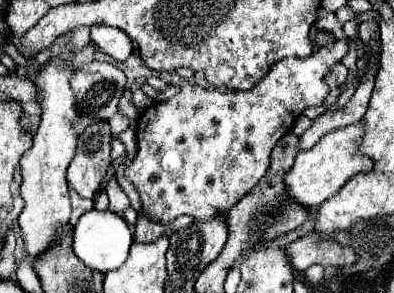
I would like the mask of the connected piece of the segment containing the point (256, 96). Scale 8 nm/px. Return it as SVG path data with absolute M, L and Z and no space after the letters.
M337 40L337 42L331 44L329 48L319 48L319 50L315 50L309 58L283 58L283 60L279 60L277 64L271 66L271 70L265 74L263 80L259 80L259 82L255 84L255 88L251 88L251 90L247 90L247 92L221 92L221 90L217 90L217 88L203 88L203 86L197 86L197 84L181 84L181 86L179 86L179 92L177 92L173 98L169 98L169 100L165 100L165 102L159 102L159 104L151 104L151 106L141 114L141 118L139 118L139 124L137 124L137 146L139 146L139 150L137 150L137 156L135 156L133 164L125 170L125 178L135 186L135 190L137 190L139 196L141 196L141 204L143 204L143 206L141 206L141 214L143 214L145 218L149 218L149 220L159 222L159 224L171 224L175 218L185 216L185 214L193 216L195 220L211 220L211 218L215 218L215 216L227 214L227 210L229 210L233 204L237 204L237 202L263 178L265 170L269 168L269 154L271 154L273 146L279 142L279 138L283 138L283 136L289 132L289 128L295 124L297 116L301 116L305 108L309 108L309 106L321 106L321 104L325 102L325 98L327 98L327 94L329 94L329 86L325 84L325 74L329 72L329 68L331 68L333 64L337 64L337 62L343 60L343 56L347 54L347 50L349 50L347 42Z

